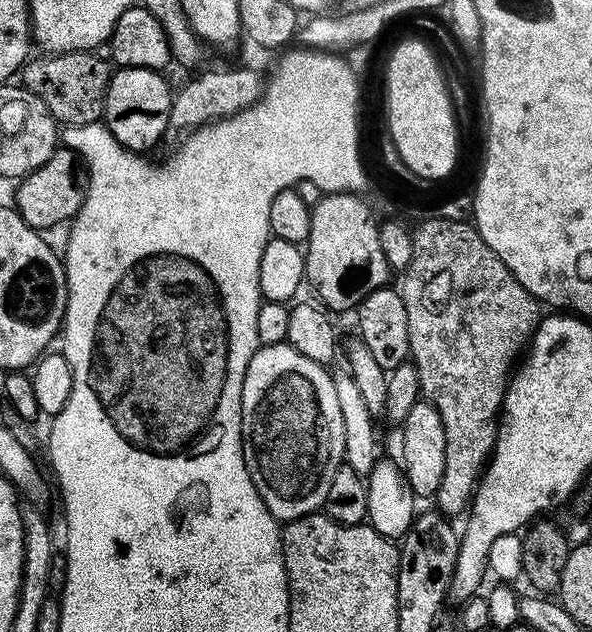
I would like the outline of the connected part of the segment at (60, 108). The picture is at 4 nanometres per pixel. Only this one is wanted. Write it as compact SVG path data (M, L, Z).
M63 51L60 53L45 53L40 56L42 59L36 59L36 57L30 58L26 62L23 70L20 72L20 82L27 88L31 93L41 96L41 100L47 105L47 109L53 114L54 119L57 120L58 124L64 125L65 127L74 127L75 125L87 125L88 123L96 123L105 114L105 94L109 88L109 76L111 74L111 63L107 60L100 60L93 51Z

